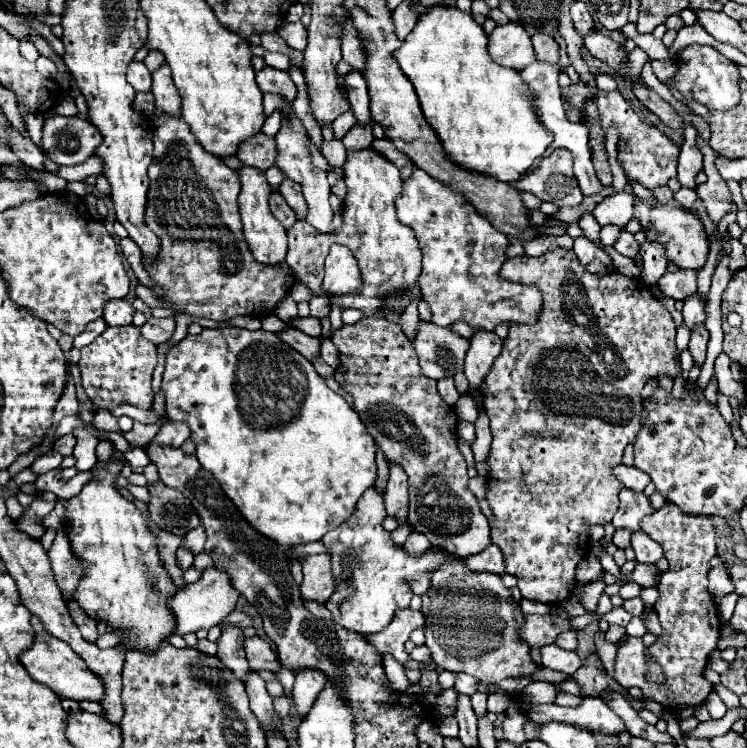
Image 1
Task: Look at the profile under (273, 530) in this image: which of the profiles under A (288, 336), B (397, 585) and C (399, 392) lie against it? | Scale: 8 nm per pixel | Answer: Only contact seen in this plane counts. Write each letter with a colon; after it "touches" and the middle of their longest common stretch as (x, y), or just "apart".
A: touches (293, 348)
B: touches (351, 514)
C: touches (364, 426)

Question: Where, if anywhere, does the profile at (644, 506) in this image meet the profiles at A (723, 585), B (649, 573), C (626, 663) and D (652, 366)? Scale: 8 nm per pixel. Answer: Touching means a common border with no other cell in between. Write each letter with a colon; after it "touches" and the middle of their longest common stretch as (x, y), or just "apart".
A: apart
B: apart
C: touches (643, 518)
D: touches (618, 504)

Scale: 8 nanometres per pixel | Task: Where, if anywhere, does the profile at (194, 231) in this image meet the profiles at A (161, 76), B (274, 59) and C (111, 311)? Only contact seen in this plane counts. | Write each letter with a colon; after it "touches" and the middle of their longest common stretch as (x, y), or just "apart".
A: touches (167, 113)
B: apart
C: apart

